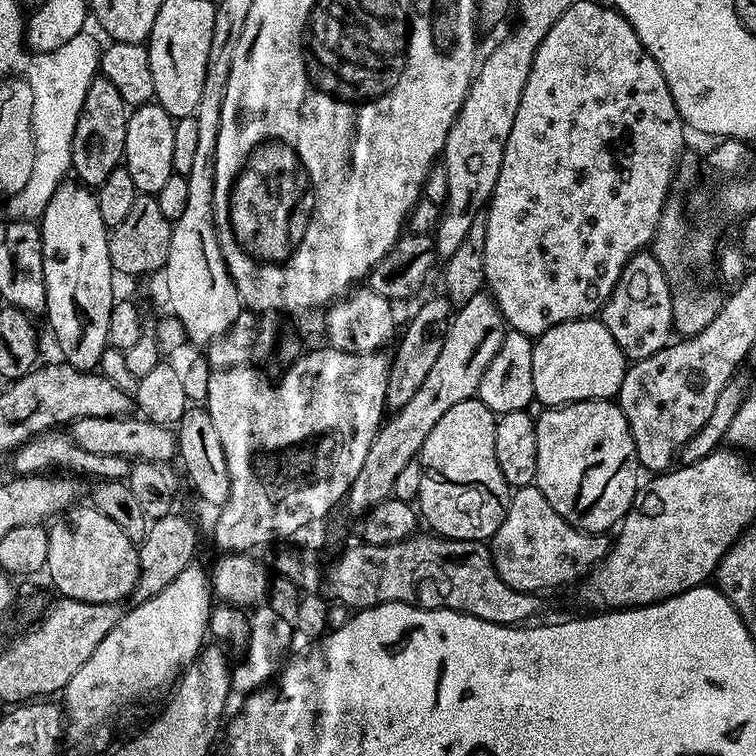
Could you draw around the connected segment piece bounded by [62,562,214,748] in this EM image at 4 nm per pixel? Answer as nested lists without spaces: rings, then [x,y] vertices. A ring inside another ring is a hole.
[[[193,562],[186,565],[182,574],[178,574],[178,578],[174,578],[174,582],[170,582],[161,592],[154,594],[154,598],[129,607],[129,612],[127,609],[121,615],[110,634],[106,634],[102,642],[98,642],[94,654],[90,654],[90,658],[82,662],[81,668],[74,673],[74,678],[66,682],[62,693],[62,736],[65,741],[68,739],[76,748],[102,743],[108,732],[107,724],[115,718],[119,708],[124,708],[159,688],[167,689],[195,660],[200,649],[205,647],[208,619],[214,607],[214,593],[209,569],[199,568],[198,564]]]

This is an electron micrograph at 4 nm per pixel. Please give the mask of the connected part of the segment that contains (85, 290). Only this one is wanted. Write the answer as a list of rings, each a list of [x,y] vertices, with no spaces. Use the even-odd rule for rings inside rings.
[[[61,182],[57,184],[53,197],[46,202],[44,215],[38,221],[40,230],[40,253],[42,270],[46,282],[46,306],[48,324],[52,327],[52,336],[60,347],[63,363],[74,366],[80,372],[91,372],[99,365],[105,348],[109,347],[107,328],[110,326],[110,314],[114,303],[112,279],[114,273],[110,262],[108,237],[110,230],[98,214],[96,192],[79,183]]]

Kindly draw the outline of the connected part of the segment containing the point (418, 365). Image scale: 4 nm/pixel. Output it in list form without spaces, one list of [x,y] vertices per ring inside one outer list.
[[[447,295],[432,296],[412,317],[408,325],[403,325],[398,339],[395,341],[396,353],[391,353],[388,365],[388,381],[386,382],[386,404],[389,409],[399,410],[418,394],[422,382],[426,382],[426,374],[434,366],[438,354],[442,354],[442,342],[448,333],[448,325],[454,315],[454,305]]]

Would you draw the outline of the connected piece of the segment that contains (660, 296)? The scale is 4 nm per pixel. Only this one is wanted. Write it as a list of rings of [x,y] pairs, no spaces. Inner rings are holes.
[[[651,251],[637,252],[623,268],[611,298],[600,311],[600,319],[614,335],[625,359],[635,362],[667,347],[673,335],[672,282]]]

